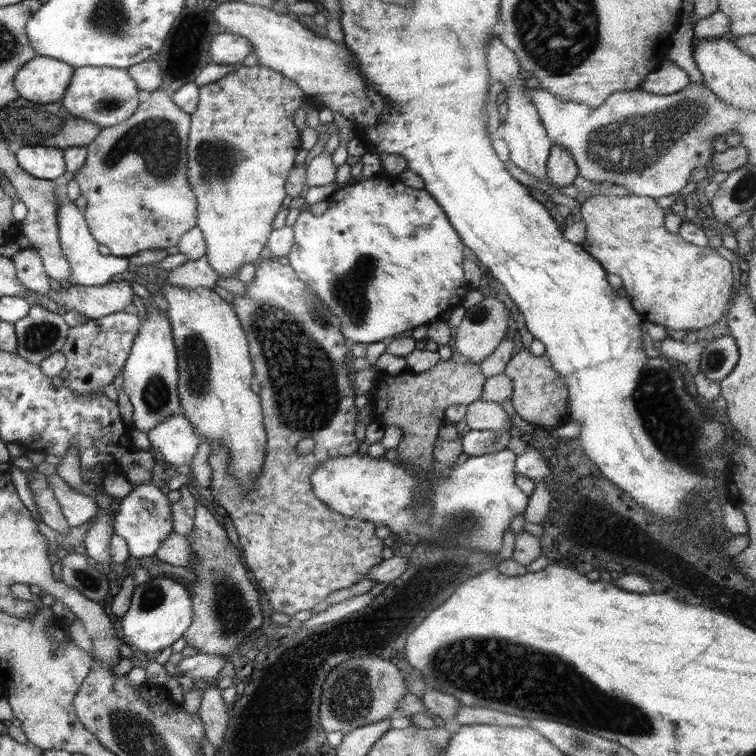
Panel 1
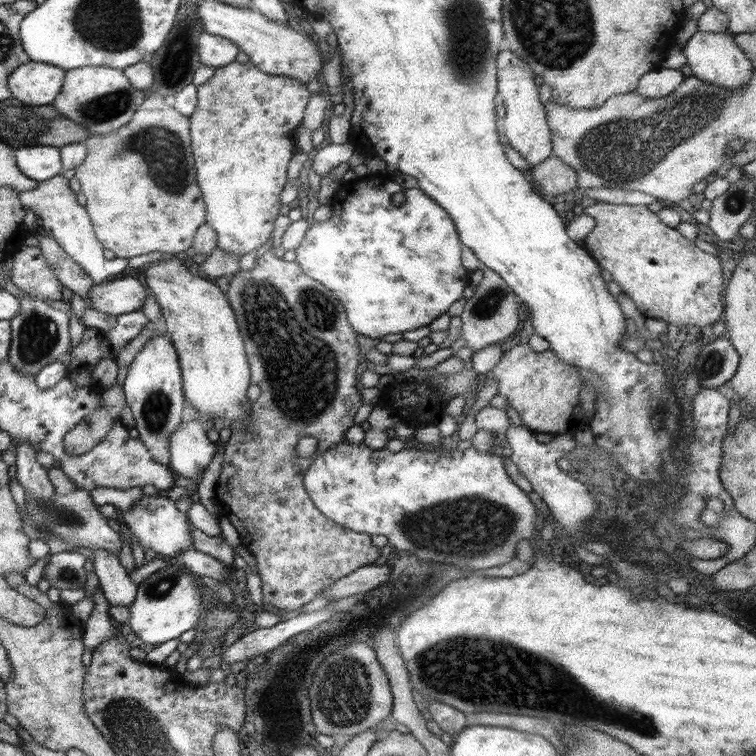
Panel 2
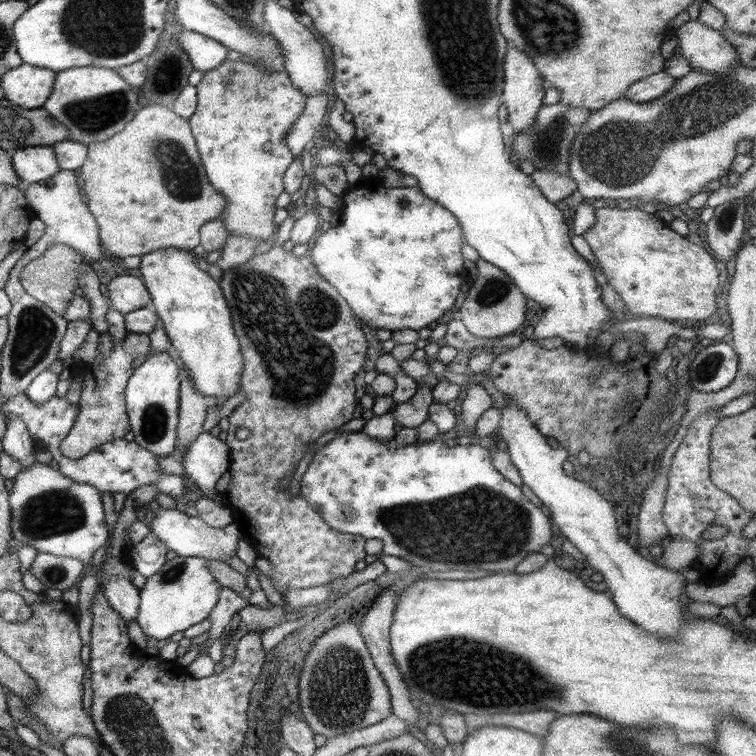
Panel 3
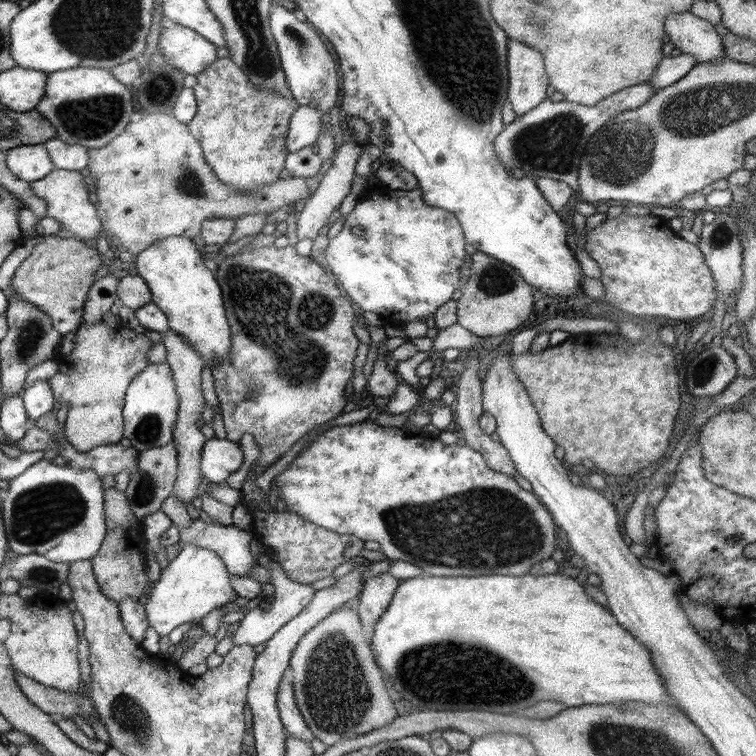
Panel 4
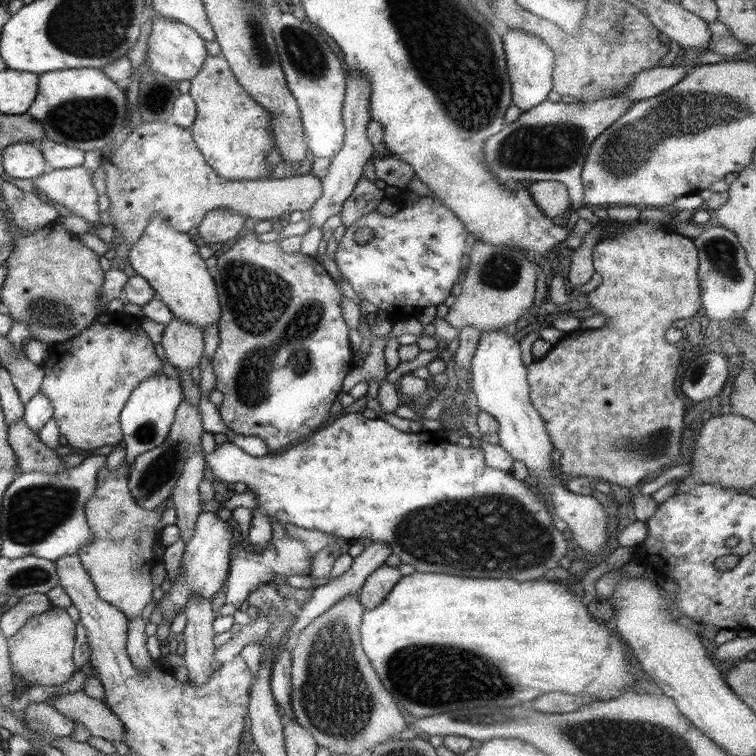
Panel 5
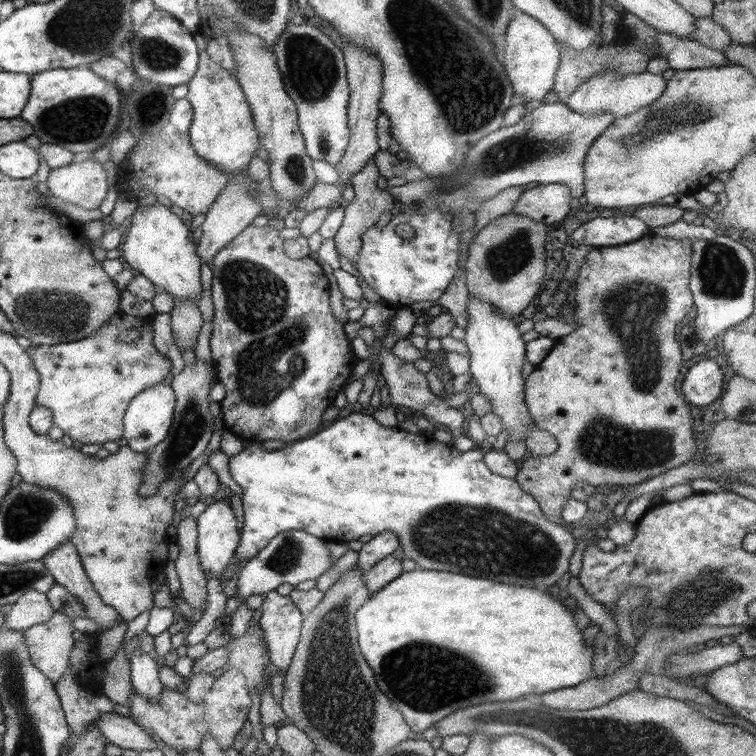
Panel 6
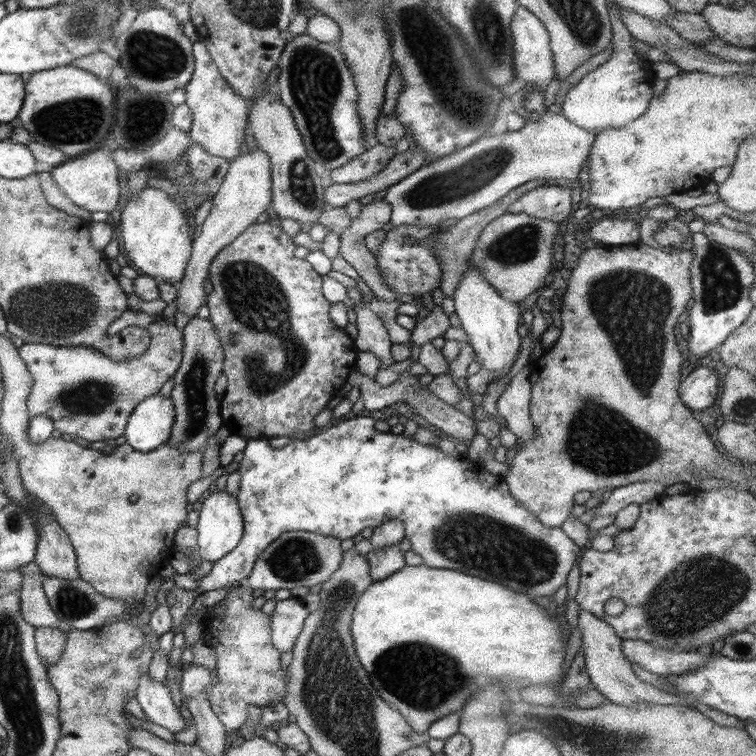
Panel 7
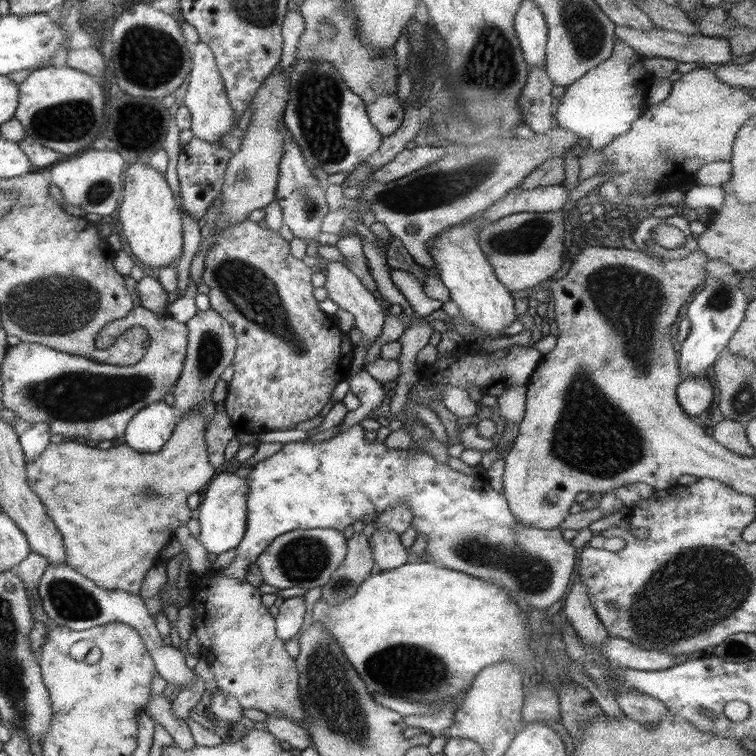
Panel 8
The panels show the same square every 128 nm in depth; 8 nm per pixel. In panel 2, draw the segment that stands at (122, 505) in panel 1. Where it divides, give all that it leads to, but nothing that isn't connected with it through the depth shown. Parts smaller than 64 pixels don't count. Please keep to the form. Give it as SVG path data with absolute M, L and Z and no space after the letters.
M142 495L127 511L121 512L128 530L137 538L142 550L151 550L155 554L177 558L179 551L191 547L189 520L186 513L177 511L175 503L160 495Z

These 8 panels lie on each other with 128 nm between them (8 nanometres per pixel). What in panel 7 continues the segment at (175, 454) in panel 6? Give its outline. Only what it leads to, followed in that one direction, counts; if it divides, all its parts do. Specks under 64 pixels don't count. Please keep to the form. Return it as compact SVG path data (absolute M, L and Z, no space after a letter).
M193 317L182 329L182 360L172 376L173 388L169 398L174 408L174 423L168 438L169 444L181 454L203 449L209 436L222 426L220 402L213 390L217 376L222 373L223 350L216 338L214 327L207 320Z

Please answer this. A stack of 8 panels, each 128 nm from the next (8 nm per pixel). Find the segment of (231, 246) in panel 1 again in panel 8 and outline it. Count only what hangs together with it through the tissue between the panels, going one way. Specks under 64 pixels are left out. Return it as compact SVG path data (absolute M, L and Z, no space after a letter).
M199 41L190 46L190 51L192 66L189 70L187 88L181 104L189 110L191 126L188 129L192 132L193 137L205 140L205 142L210 142L213 145L215 142L219 142L221 136L231 132L231 126L236 120L234 120L233 109L227 101L223 80L216 67L211 49Z

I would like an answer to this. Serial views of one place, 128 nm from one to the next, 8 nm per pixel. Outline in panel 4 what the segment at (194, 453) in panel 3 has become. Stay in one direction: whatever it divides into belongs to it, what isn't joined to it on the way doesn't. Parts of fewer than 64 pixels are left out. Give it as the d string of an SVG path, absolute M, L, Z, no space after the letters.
M212 437L206 440L200 453L201 476L217 484L237 471L241 462L241 451L237 443L226 438Z

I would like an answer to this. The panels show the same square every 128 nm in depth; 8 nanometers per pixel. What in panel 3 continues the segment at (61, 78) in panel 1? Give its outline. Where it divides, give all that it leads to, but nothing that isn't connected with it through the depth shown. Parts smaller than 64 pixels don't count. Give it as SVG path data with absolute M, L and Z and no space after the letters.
M21 63L1 76L3 98L22 109L38 109L43 106L51 88L55 72Z

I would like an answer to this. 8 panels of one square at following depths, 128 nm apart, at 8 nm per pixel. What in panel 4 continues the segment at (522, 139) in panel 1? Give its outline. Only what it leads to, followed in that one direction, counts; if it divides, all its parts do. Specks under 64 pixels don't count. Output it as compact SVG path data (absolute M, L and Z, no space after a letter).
M517 40L506 44L508 72L507 102L516 117L524 116L531 108L548 98L549 78L543 66L543 56Z

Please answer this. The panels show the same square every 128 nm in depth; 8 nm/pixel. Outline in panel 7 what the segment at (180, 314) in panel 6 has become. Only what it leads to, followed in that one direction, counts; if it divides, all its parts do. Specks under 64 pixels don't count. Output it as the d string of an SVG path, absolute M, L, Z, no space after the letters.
M256 148L228 162L227 172L219 189L211 197L211 202L212 207L208 215L192 238L191 254L187 260L183 276L176 286L178 291L175 298L176 310L189 319L196 317L197 308L201 304L205 304L206 294L203 282L208 277L209 264L215 258L215 254L221 248L225 248L229 242L235 240L251 223L255 223L257 216L267 206L270 206L271 178L267 154Z

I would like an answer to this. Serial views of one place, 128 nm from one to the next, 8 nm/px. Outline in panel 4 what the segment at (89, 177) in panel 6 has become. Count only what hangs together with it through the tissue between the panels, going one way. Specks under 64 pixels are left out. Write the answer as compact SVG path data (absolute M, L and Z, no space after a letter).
M54 168L41 180L29 183L29 186L33 194L47 204L45 217L59 220L61 228L65 232L69 232L73 239L92 244L97 236L101 234L102 226L99 216L97 216L97 208L89 201L89 192L85 183L83 183L83 176L79 172Z

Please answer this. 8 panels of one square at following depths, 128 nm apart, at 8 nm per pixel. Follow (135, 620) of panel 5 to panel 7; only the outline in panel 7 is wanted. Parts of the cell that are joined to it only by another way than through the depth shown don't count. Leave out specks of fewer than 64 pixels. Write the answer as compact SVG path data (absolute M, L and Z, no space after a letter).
M148 673L139 675L134 699L139 703L147 720L153 724L163 726L172 733L184 730L183 717L174 706L165 683L151 679Z

